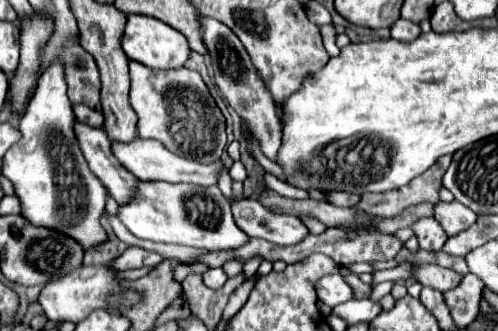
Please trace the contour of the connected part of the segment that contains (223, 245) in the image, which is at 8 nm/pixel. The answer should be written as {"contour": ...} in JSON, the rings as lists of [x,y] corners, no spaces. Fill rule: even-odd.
{"contour":[[[139,181],[139,191],[135,191],[135,199],[131,203],[119,205],[117,213],[119,221],[139,239],[157,241],[157,243],[175,243],[175,245],[187,245],[207,251],[223,251],[223,249],[237,249],[247,243],[247,235],[239,231],[233,213],[231,213],[231,201],[221,193],[221,189],[215,187],[195,187],[191,183],[147,183]],[[203,195],[207,203],[215,203],[215,207],[207,209],[203,213],[201,223],[189,223],[187,215],[187,199]]]}

